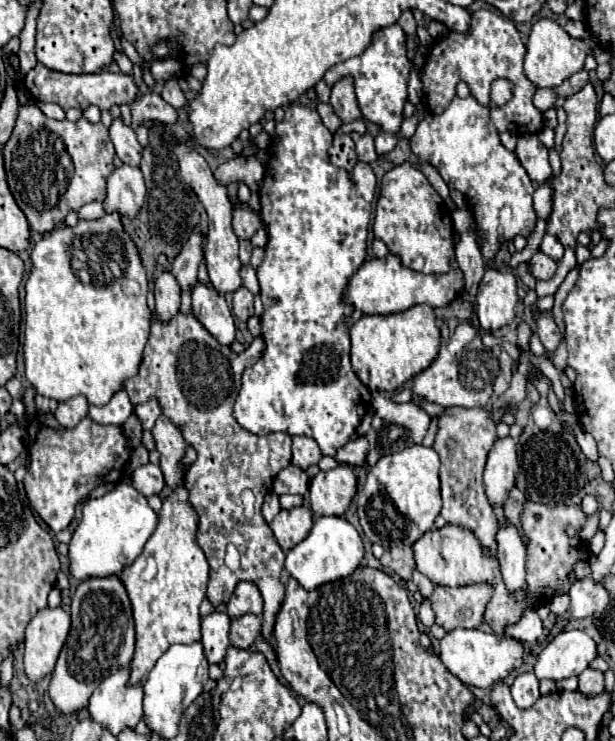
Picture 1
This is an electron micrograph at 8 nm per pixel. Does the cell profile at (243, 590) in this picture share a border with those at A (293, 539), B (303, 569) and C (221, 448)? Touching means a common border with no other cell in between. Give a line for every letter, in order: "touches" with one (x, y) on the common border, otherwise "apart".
A: apart
B: apart
C: touches (256, 587)

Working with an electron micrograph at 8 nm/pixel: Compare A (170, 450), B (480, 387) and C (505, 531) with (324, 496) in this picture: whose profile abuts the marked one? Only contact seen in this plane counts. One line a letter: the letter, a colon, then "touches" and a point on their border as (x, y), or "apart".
A: apart
B: apart
C: apart

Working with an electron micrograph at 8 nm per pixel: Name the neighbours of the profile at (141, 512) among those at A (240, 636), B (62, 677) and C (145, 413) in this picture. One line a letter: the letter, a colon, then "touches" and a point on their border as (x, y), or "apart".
A: apart
B: touches (96, 576)
C: apart

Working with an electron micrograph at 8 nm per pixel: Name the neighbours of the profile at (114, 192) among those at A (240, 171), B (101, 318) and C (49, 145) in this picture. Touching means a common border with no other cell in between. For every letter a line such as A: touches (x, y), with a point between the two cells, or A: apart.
A: apart
B: touches (115, 211)
C: touches (106, 184)

